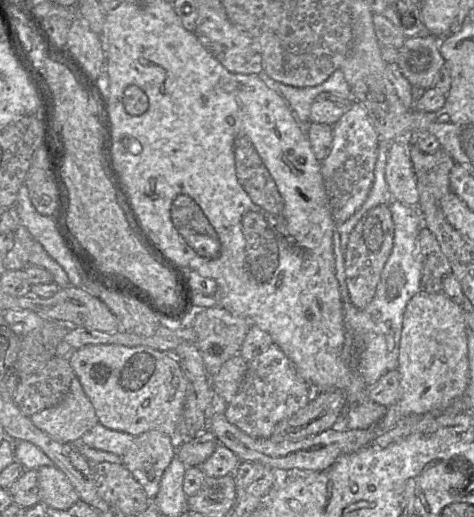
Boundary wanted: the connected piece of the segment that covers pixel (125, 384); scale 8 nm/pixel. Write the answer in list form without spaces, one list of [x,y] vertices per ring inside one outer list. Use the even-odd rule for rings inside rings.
[[[97,344],[75,350],[69,362],[100,424],[134,437],[151,430],[174,437],[183,417],[187,380],[171,353],[148,346]]]

